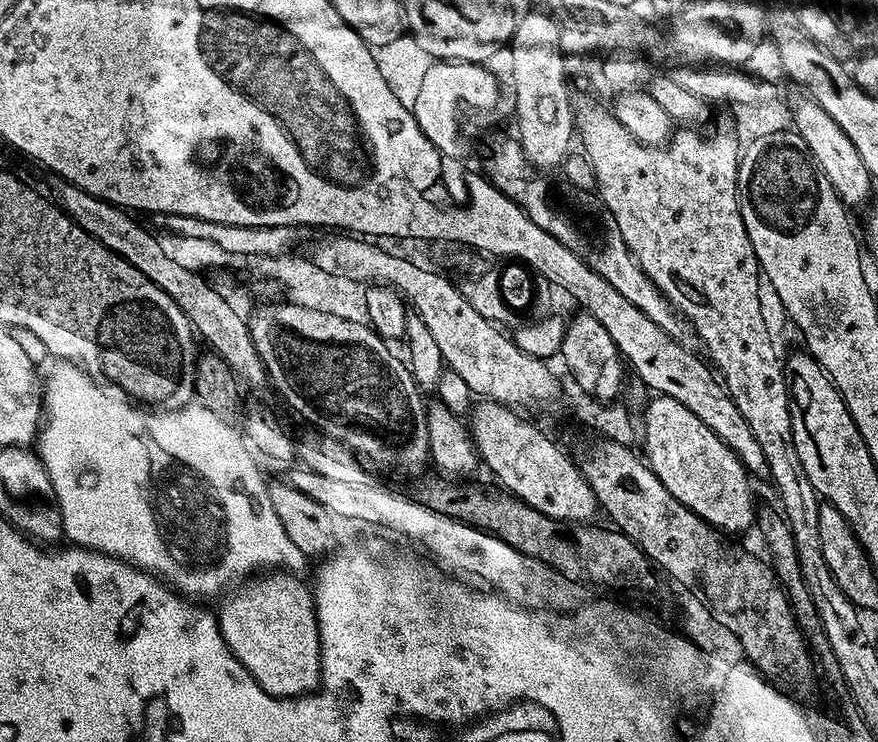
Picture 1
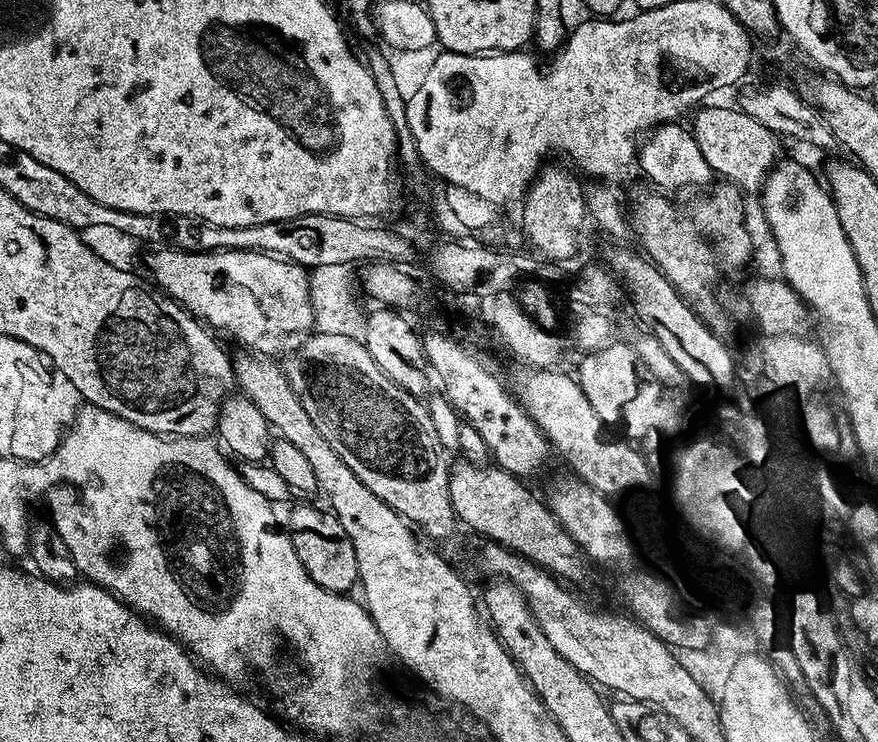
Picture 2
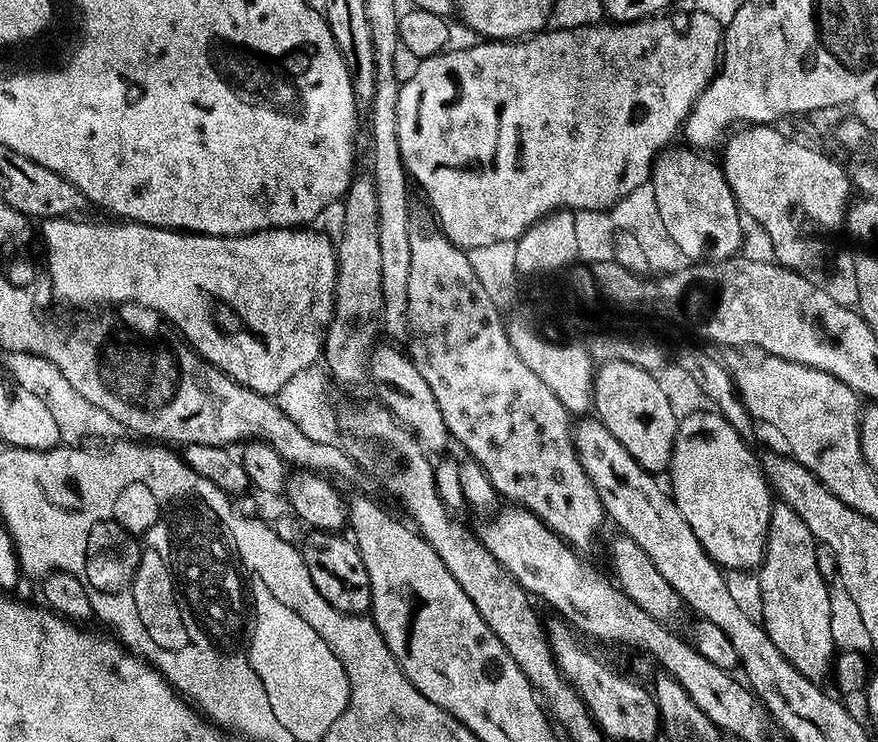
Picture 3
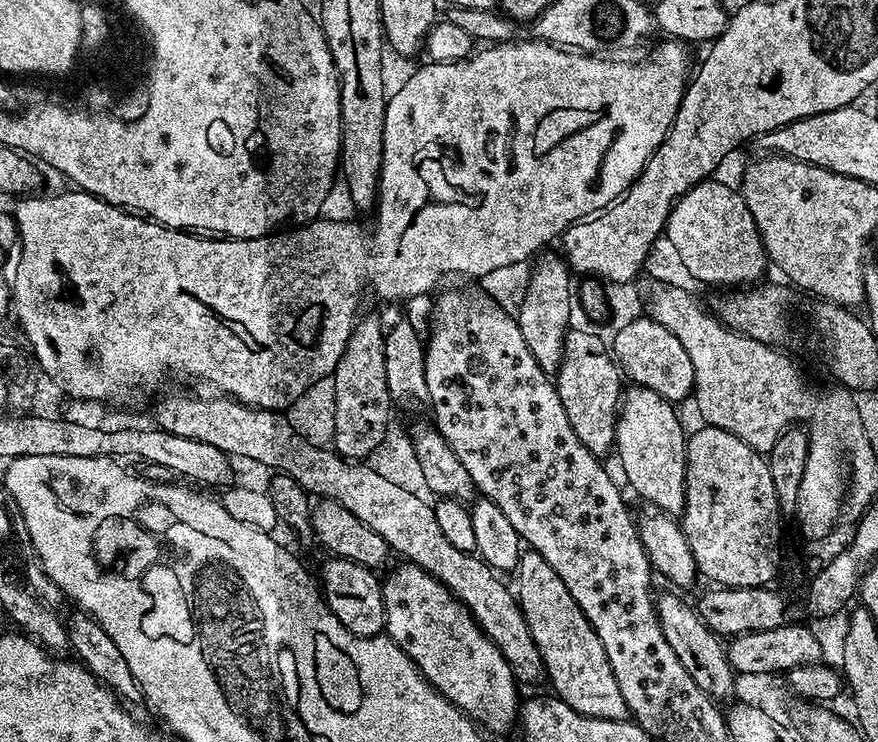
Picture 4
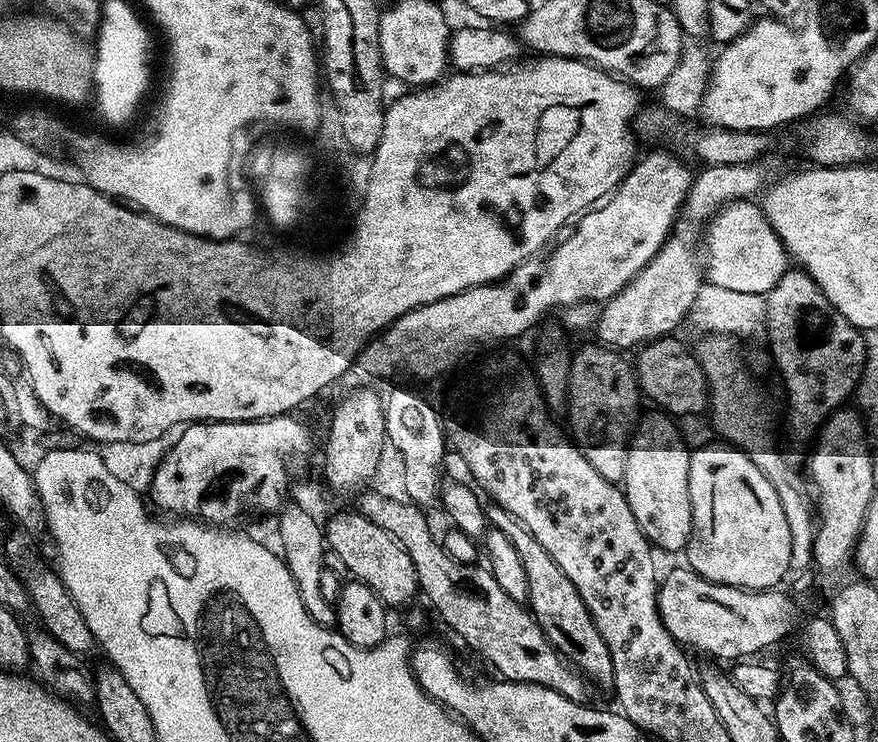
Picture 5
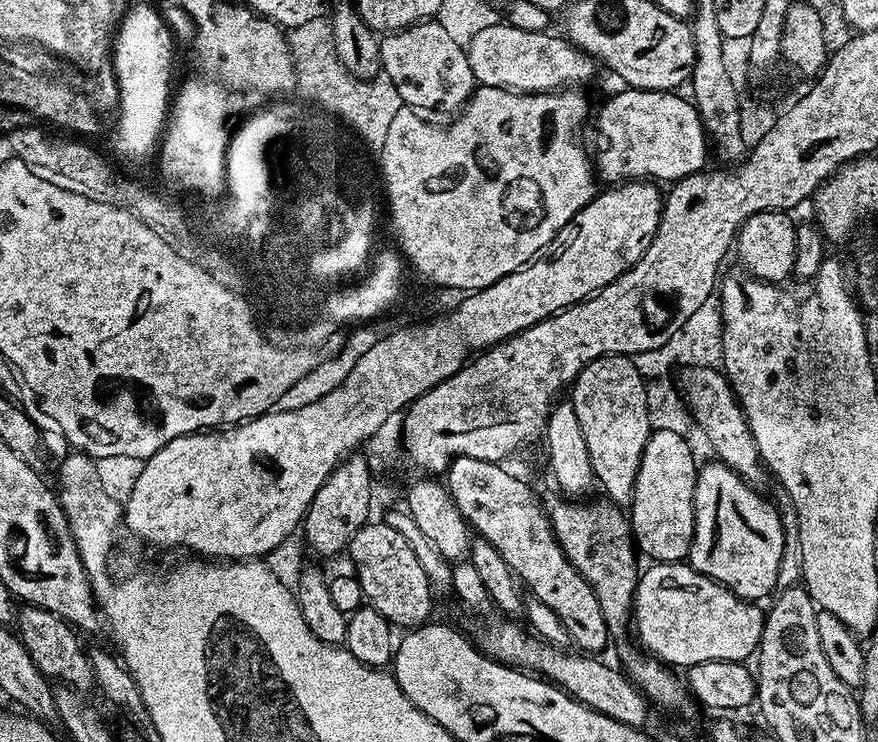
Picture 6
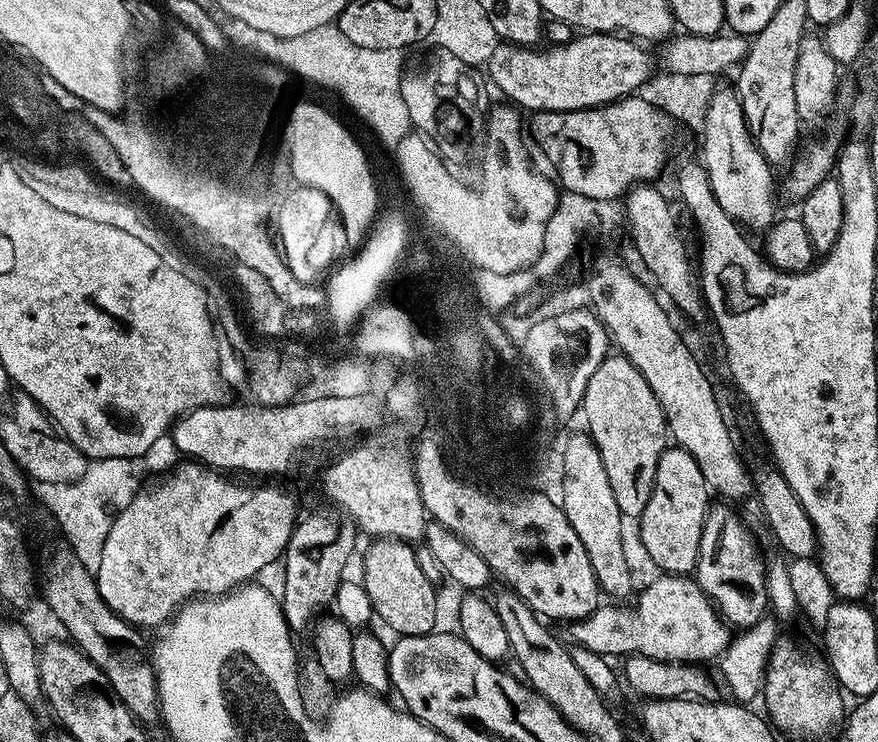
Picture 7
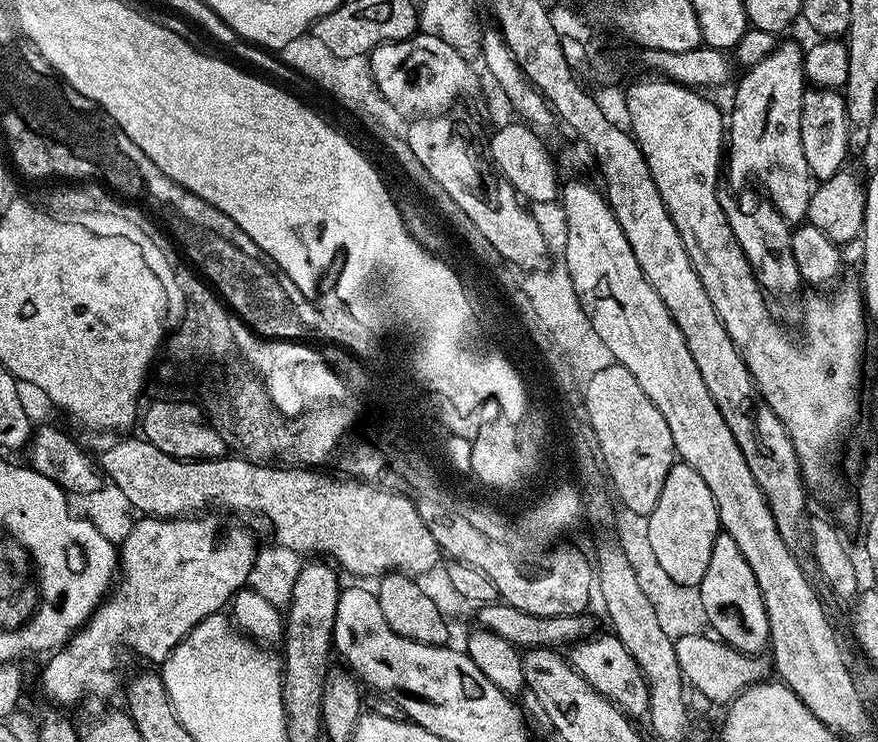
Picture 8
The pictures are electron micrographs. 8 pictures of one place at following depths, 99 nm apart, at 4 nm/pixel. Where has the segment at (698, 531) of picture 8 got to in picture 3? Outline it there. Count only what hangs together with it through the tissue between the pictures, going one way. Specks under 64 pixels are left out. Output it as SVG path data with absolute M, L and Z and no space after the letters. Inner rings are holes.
M606 361L594 372L592 392L594 412L606 430L630 450L630 458L653 474L667 469L672 462L672 447L676 441L678 421L670 410L665 391L658 386L655 375L640 365L626 361Z

